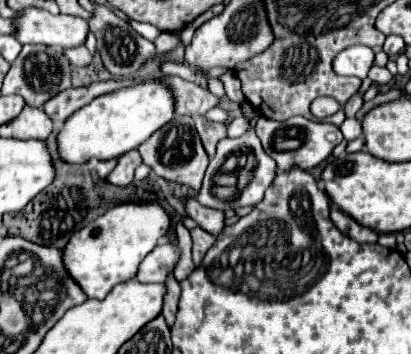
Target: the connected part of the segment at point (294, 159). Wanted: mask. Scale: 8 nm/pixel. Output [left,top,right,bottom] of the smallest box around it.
[256,117,342,171]

